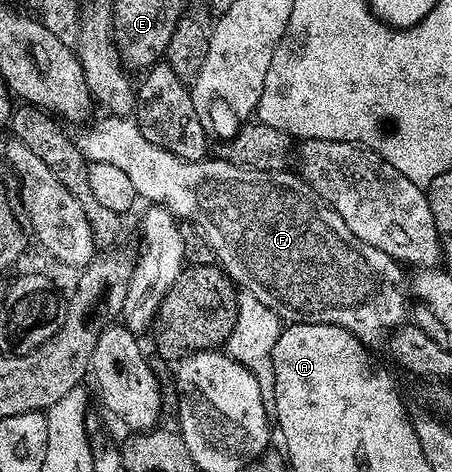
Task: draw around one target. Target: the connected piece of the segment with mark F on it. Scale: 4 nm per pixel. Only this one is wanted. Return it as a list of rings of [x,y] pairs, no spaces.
[[[103,118],[105,119],[99,123],[90,122],[88,125],[82,126],[80,128],[82,131],[75,135],[75,142],[78,150],[81,151],[82,157],[89,163],[115,165],[117,168],[123,169],[123,173],[127,173],[128,179],[135,184],[137,194],[142,200],[149,199],[145,201],[165,207],[172,215],[177,216],[178,220],[193,224],[197,232],[205,238],[207,245],[211,245],[214,260],[219,264],[221,270],[233,280],[234,284],[241,291],[249,291],[255,297],[259,297],[259,301],[263,301],[263,305],[267,305],[267,309],[274,311],[286,324],[326,323],[327,325],[335,325],[336,327],[347,329],[362,343],[374,345],[373,343],[379,342],[381,338],[382,342],[387,333],[392,332],[393,328],[400,327],[406,322],[405,291],[401,288],[402,264],[396,259],[392,259],[387,253],[375,249],[375,245],[367,245],[367,241],[359,241],[359,237],[355,237],[355,233],[351,233],[347,229],[347,225],[343,225],[343,217],[339,217],[339,213],[335,213],[326,203],[322,203],[317,194],[309,188],[308,183],[301,178],[300,174],[293,172],[292,175],[289,169],[257,171],[249,167],[239,167],[234,163],[230,163],[224,157],[218,157],[218,159],[206,157],[199,161],[186,161],[175,157],[173,153],[167,153],[167,149],[163,149],[159,145],[151,145],[151,141],[147,141],[147,137],[143,137],[143,133],[138,129],[136,118]]]

